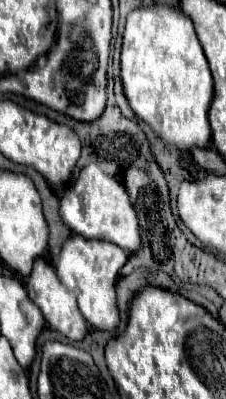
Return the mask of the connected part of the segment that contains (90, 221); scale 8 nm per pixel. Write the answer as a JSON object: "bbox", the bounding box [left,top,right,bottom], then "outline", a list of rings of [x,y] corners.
{"bbox":[59,164,141,252],"outline":[[[93,164],[81,170],[77,182],[69,186],[59,200],[59,216],[71,228],[71,232],[81,234],[83,238],[105,238],[129,252],[135,252],[141,246],[139,220],[129,202],[123,182],[107,176]]]}

